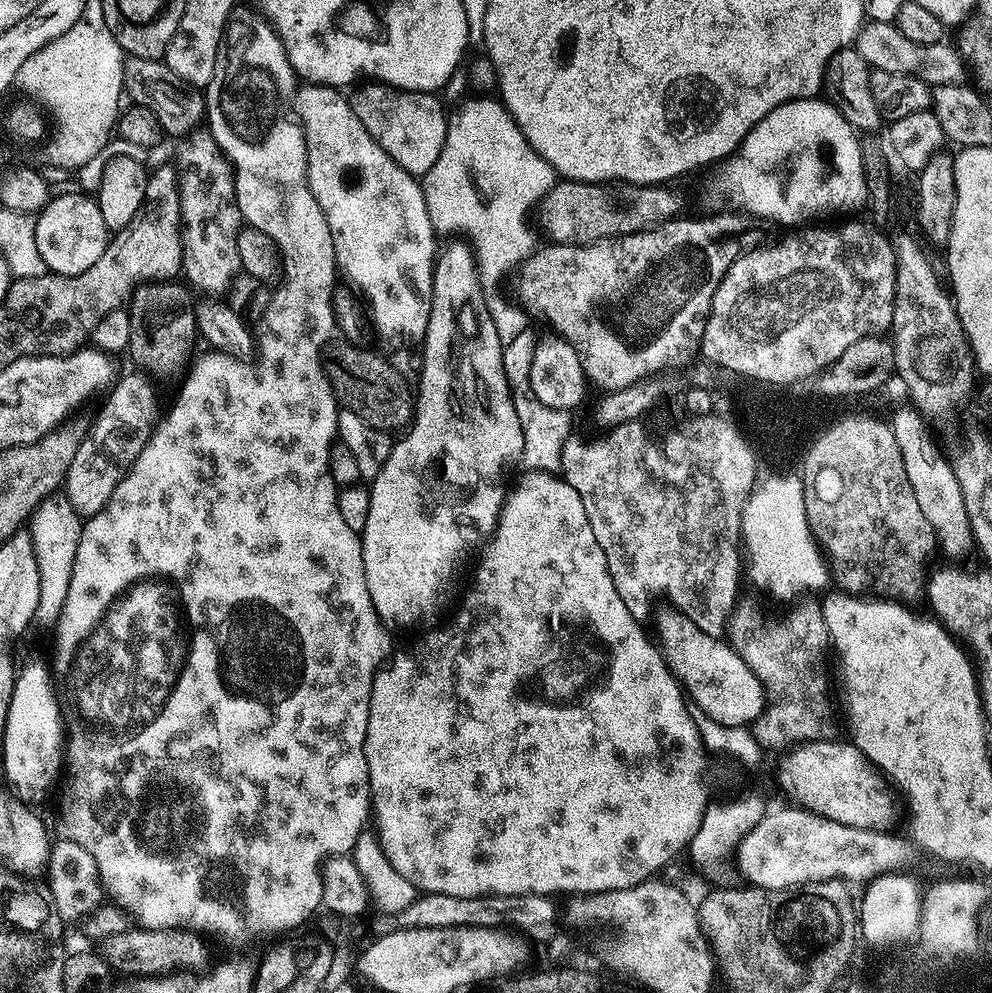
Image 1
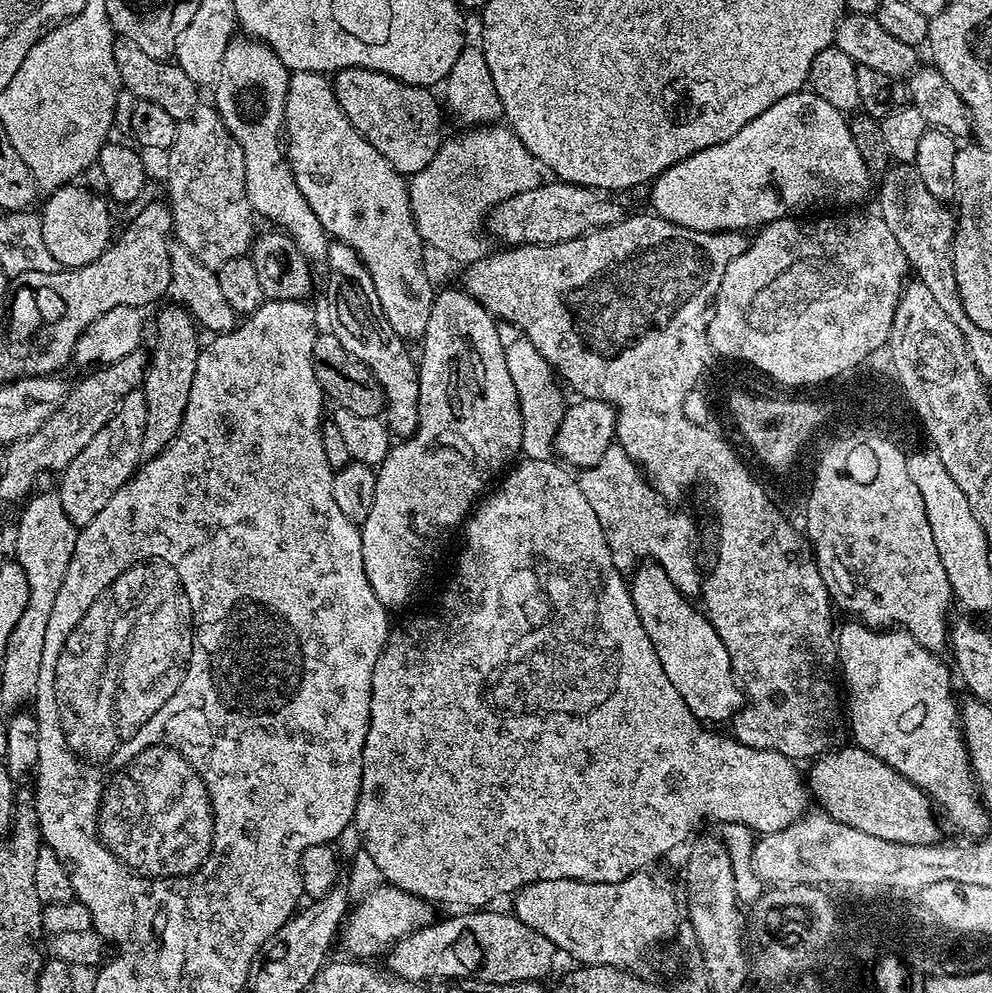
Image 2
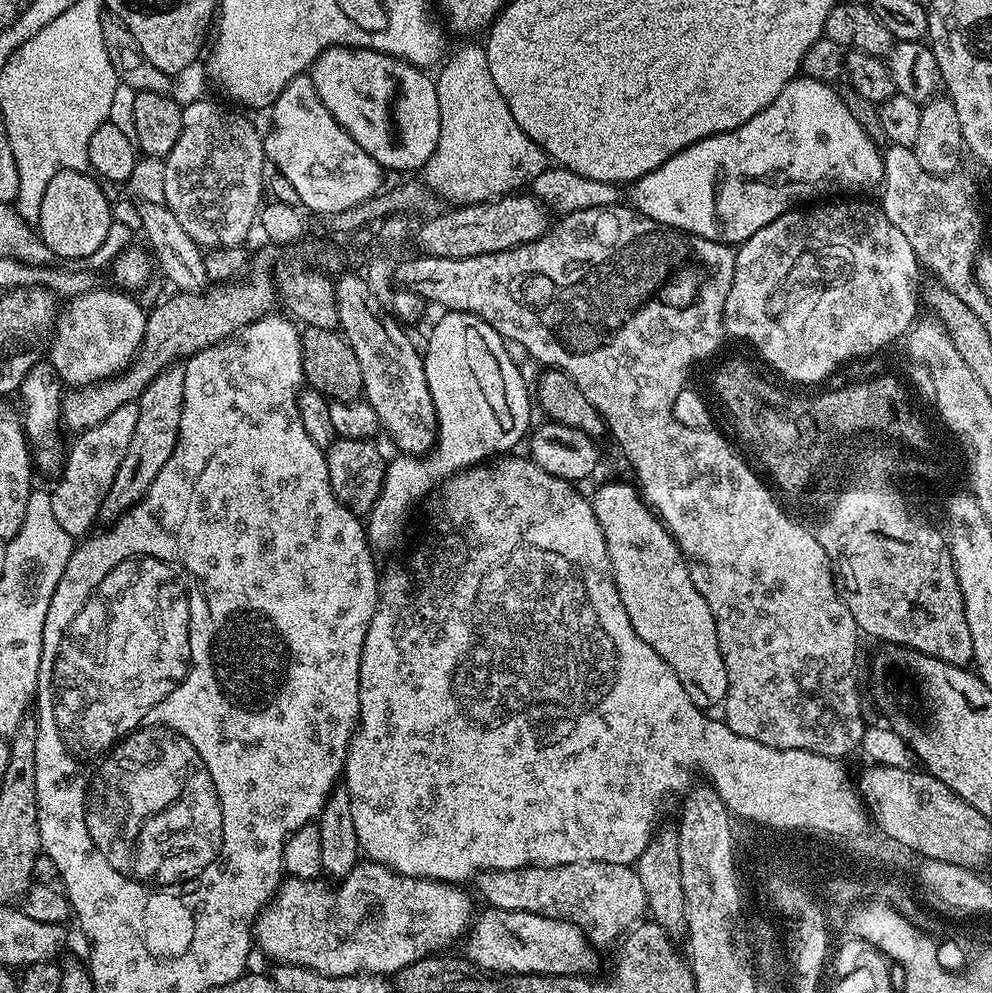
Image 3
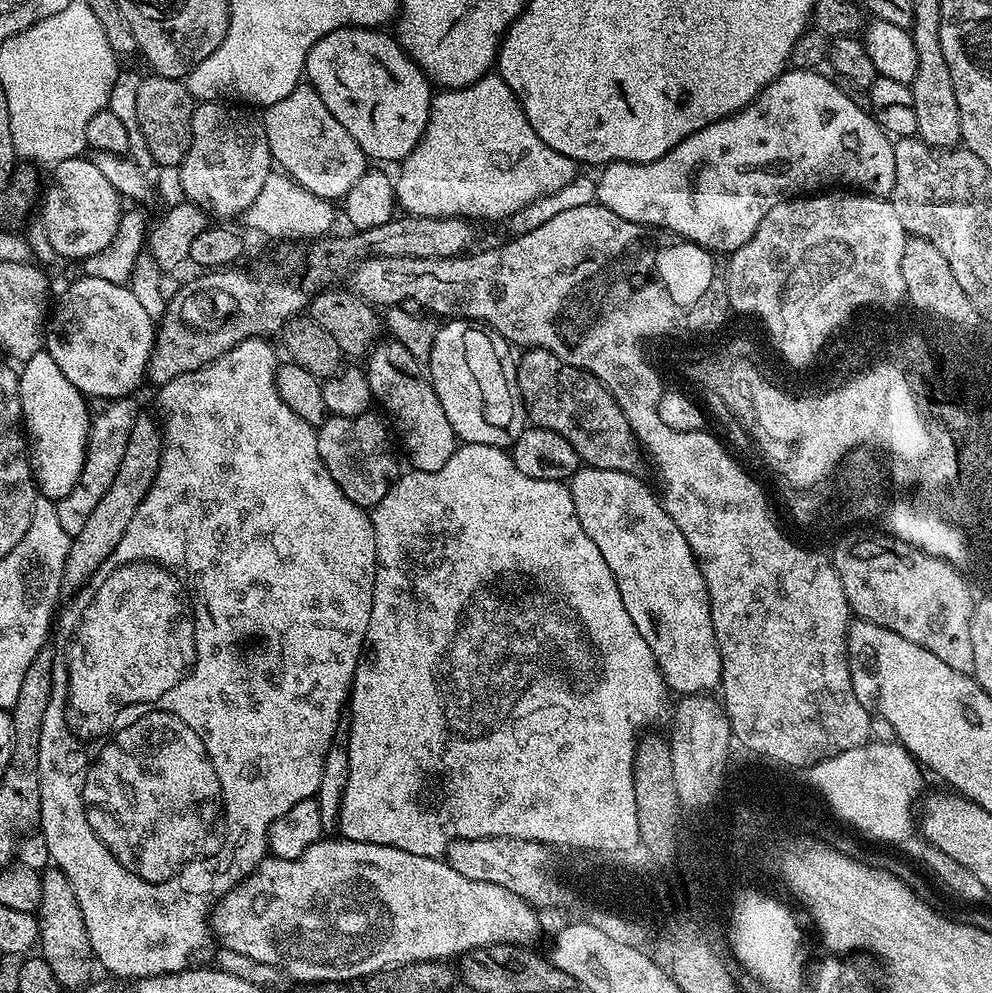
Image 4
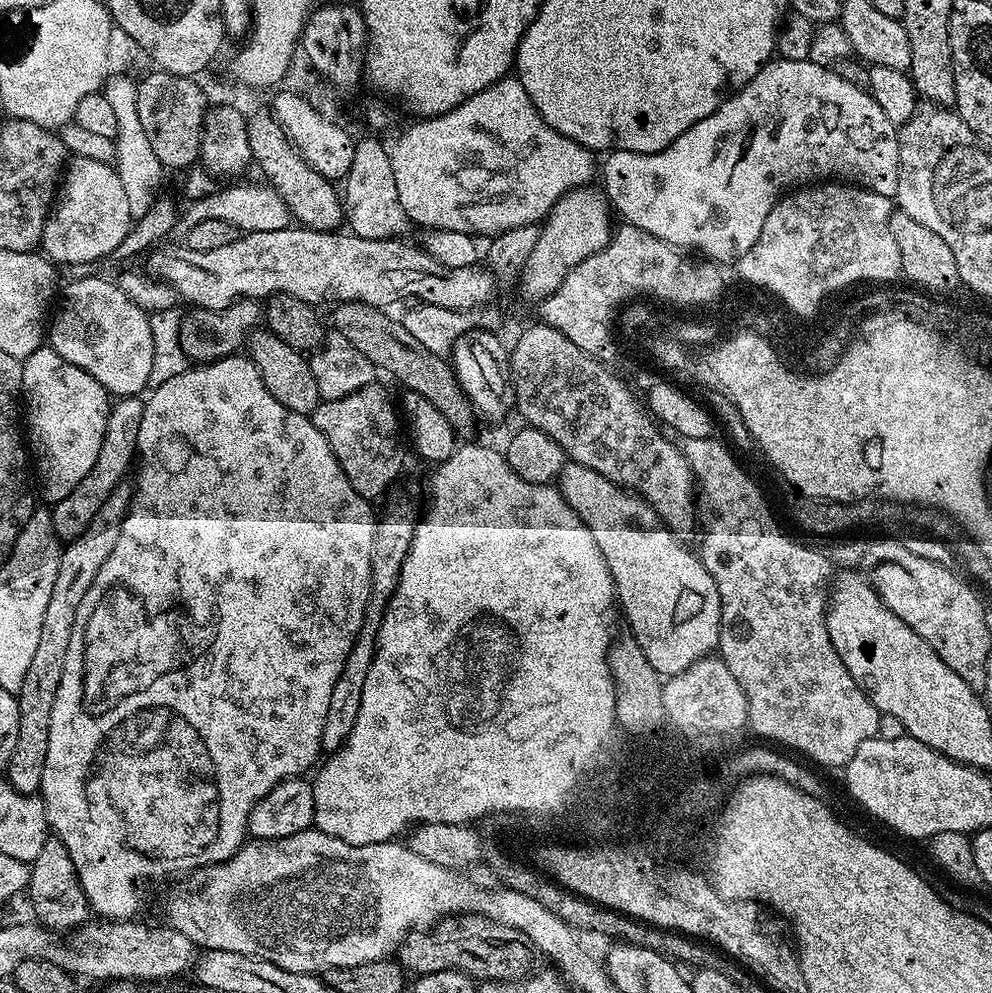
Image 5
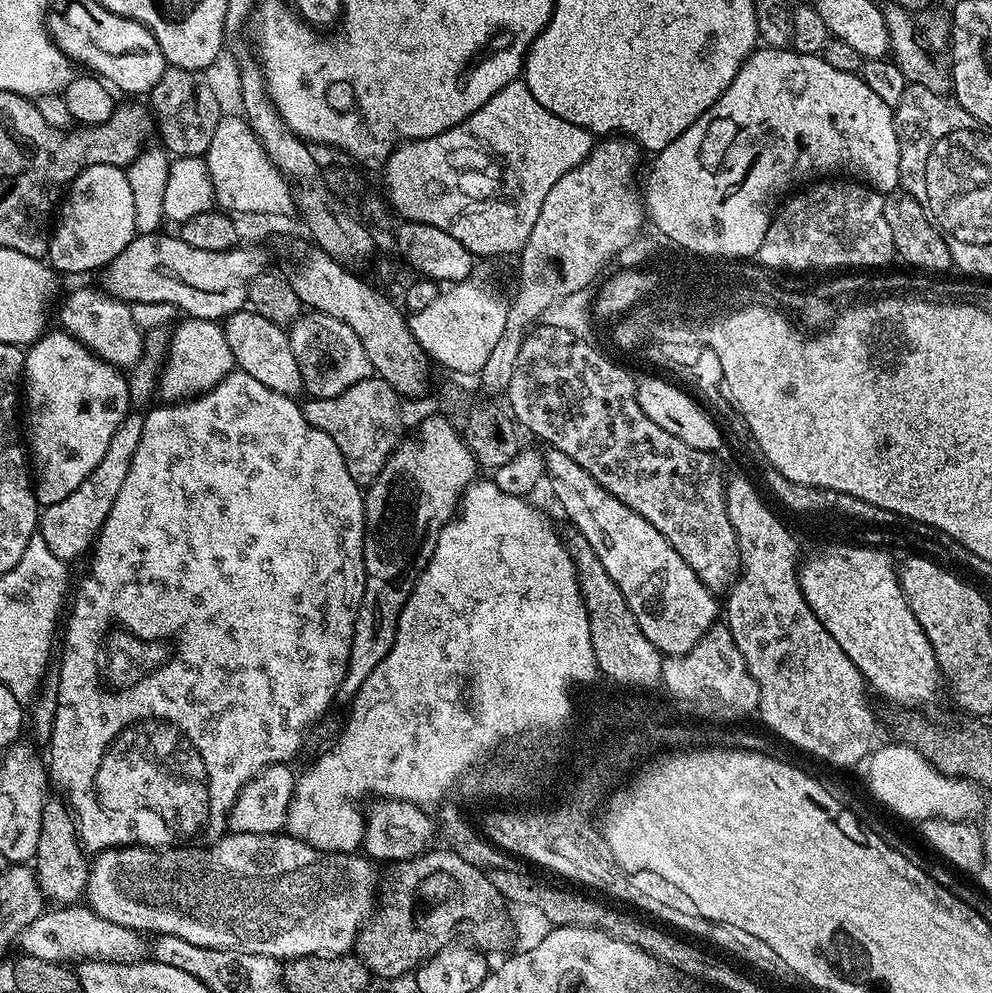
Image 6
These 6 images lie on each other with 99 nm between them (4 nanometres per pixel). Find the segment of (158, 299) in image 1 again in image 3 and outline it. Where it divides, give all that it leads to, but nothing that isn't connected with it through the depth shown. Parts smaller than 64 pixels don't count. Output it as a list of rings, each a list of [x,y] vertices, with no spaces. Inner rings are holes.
[[[172,364],[158,378],[146,386],[138,401],[138,423],[134,425],[134,434],[130,438],[130,446],[126,450],[126,458],[122,458],[122,466],[118,466],[118,474],[114,474],[114,486],[110,486],[110,494],[102,498],[99,519],[104,522],[115,522],[121,516],[139,504],[140,499],[154,486],[154,478],[158,478],[158,470],[166,466],[170,454],[174,454],[174,446],[178,442],[178,430],[182,422],[182,402],[184,401],[184,364]]]

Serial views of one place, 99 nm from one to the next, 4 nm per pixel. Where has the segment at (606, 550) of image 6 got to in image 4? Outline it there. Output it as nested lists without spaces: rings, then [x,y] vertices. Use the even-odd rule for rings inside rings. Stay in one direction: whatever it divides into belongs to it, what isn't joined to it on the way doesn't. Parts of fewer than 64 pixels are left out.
[[[581,466],[570,481],[574,510],[578,510],[578,522],[590,534],[590,542],[602,550],[602,558],[606,558],[606,566],[610,566],[610,574],[618,582],[622,606],[626,606],[626,614],[638,626],[638,634],[646,638],[646,646],[650,646],[669,689],[676,694],[708,694],[720,682],[720,648],[716,644],[708,591],[694,554],[686,538],[682,538],[682,530],[666,514],[661,497],[653,489],[652,493],[640,478],[631,472]]]

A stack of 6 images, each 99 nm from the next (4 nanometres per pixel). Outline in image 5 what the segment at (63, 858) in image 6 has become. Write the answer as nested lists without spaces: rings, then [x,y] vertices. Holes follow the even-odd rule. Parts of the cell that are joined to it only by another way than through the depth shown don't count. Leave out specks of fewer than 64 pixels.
[[[49,838],[38,853],[38,858],[30,865],[26,896],[32,899],[35,919],[57,934],[68,934],[87,923],[90,918],[88,899],[80,885],[74,862],[60,840]]]

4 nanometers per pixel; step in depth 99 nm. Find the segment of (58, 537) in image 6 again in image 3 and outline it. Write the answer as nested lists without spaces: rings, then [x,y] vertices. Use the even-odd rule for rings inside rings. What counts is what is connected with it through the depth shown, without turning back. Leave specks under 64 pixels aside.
[[[138,403],[118,406],[118,410],[114,410],[106,422],[98,422],[98,426],[90,426],[79,433],[72,449],[67,449],[58,476],[60,481],[56,488],[51,489],[54,515],[66,534],[73,538],[84,538],[93,531],[92,523],[97,523],[102,498],[106,498],[106,494],[110,494],[110,486],[114,486],[114,474],[118,474],[122,458],[126,458],[126,450],[137,423]]]

